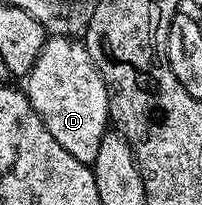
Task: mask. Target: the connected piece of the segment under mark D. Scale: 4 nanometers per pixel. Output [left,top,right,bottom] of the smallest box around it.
[24,35,110,166]

